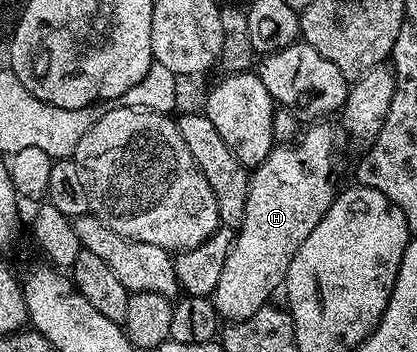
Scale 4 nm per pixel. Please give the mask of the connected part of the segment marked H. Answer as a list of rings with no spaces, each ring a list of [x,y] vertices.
[[[317,120],[306,125],[300,137],[288,144],[274,145],[273,151],[252,167],[243,220],[236,227],[233,247],[227,252],[219,284],[211,295],[218,319],[226,323],[242,322],[255,316],[259,308],[270,305],[269,297],[285,285],[295,252],[311,236],[327,208],[331,208],[339,130],[329,124]]]

